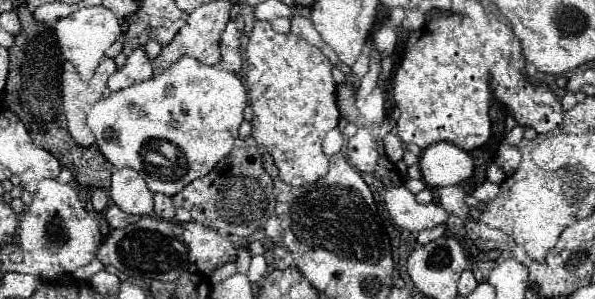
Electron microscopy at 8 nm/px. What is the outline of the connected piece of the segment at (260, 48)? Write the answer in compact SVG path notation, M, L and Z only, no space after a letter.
M257 20L247 42L247 92L249 102L255 112L253 116L253 138L261 142L273 156L275 166L279 168L279 176L283 182L291 186L311 184L327 174L329 158L321 150L323 138L329 130L339 128L339 106L337 105L337 84L331 74L329 58L309 42L301 40L295 34L277 34L269 22Z

